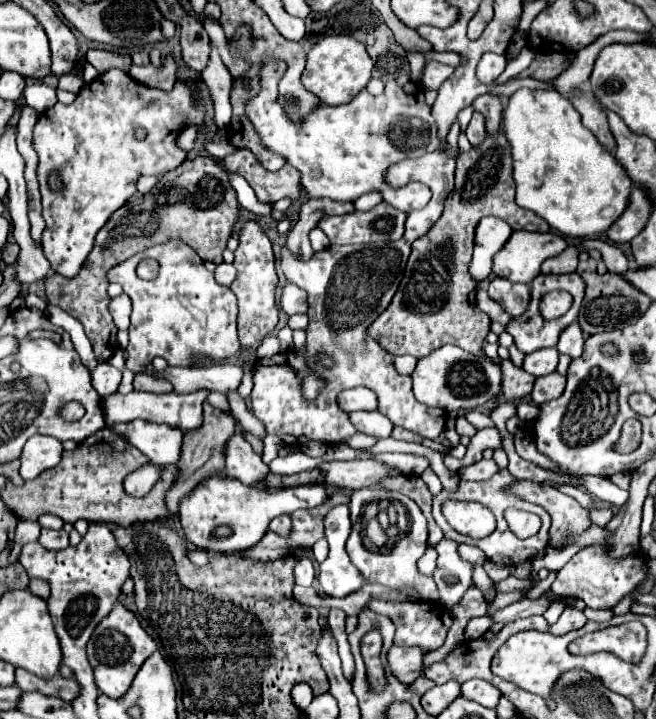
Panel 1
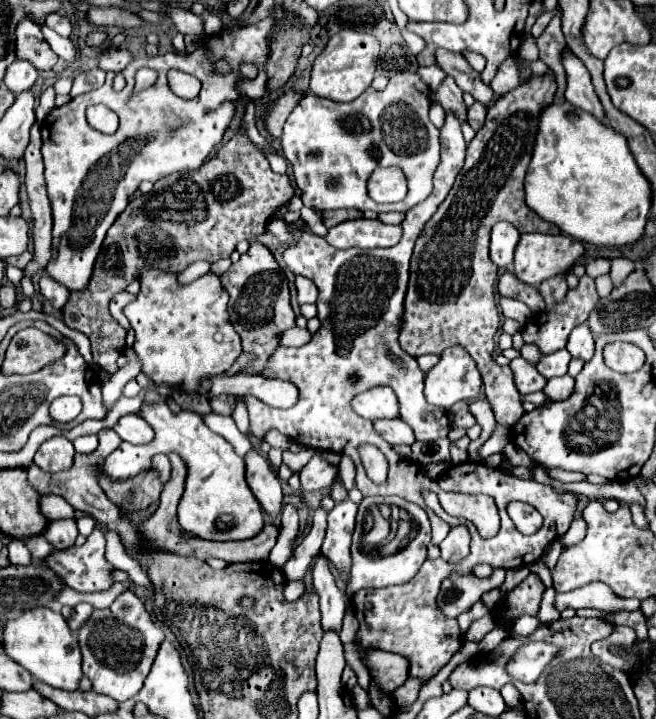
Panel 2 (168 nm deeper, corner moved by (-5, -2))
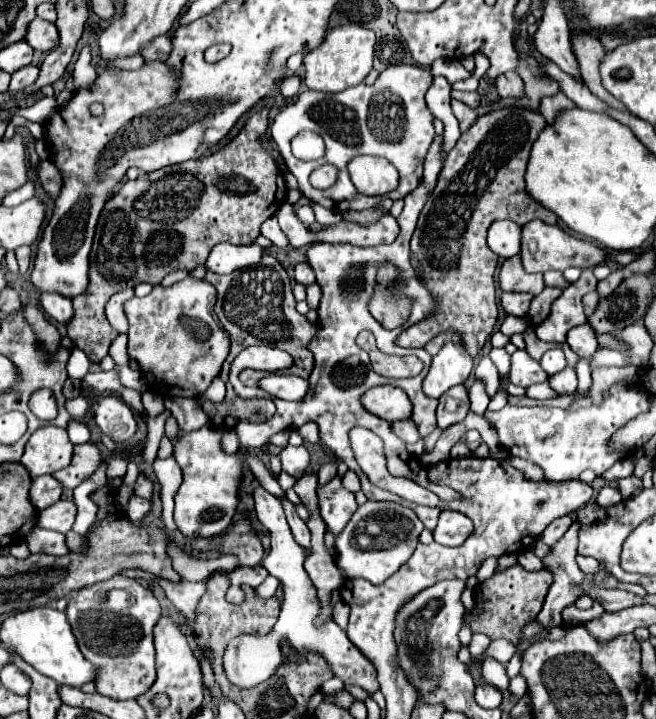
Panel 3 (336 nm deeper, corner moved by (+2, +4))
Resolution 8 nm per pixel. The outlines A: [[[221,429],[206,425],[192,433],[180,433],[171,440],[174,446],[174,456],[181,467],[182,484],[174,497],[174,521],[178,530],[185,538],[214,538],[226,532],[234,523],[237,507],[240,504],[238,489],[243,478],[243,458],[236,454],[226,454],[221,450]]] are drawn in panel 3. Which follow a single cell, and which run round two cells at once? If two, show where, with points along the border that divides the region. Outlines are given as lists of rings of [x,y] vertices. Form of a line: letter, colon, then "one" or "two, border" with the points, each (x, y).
A: one

